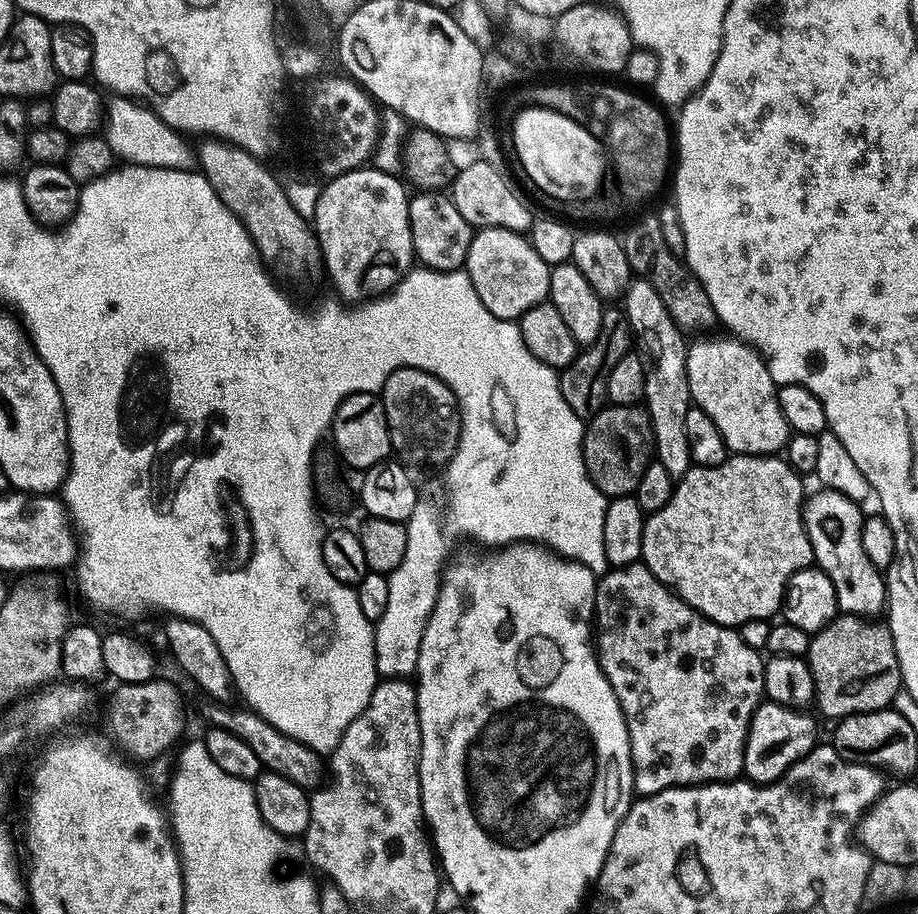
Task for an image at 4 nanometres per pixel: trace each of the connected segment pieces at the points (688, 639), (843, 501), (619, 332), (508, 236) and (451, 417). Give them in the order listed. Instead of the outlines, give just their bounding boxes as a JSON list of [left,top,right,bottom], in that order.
[[594,562,765,796],[804,487,885,618],[559,307,633,422],[464,228,550,321],[378,368,460,470]]

